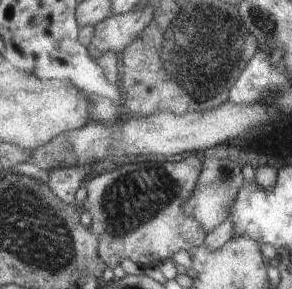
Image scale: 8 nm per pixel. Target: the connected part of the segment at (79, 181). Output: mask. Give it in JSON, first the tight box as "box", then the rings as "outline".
{"box":[48,166,91,205],"outline":[[[90,166],[55,167],[49,171],[48,185],[63,202],[74,205],[75,193],[84,185],[84,177],[91,170]]]}

